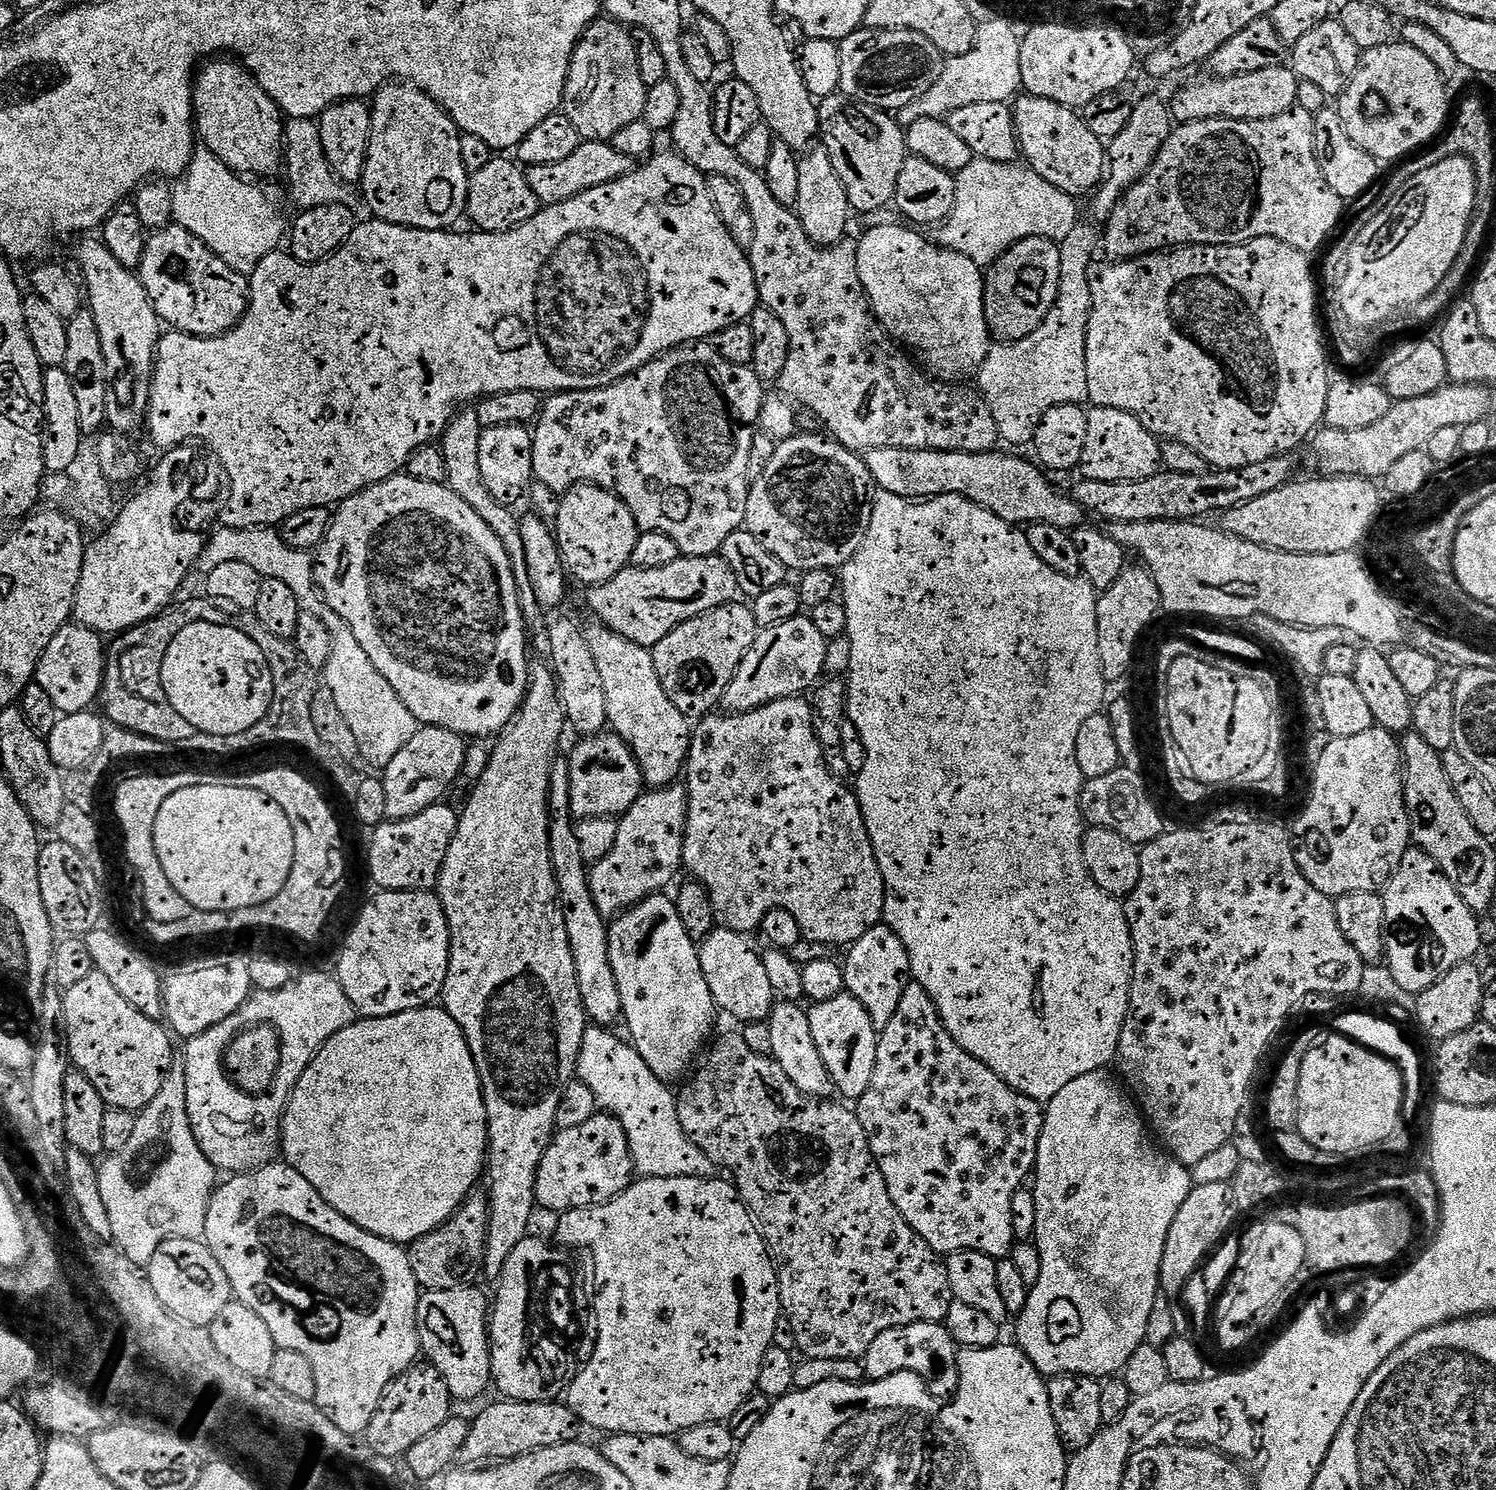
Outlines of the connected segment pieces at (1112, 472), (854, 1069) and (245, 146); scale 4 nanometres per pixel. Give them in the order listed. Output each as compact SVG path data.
M1092 406L1087 409L1088 417L1086 418L1086 440L1084 449L1082 450L1082 458L1080 459L1079 471L1085 480L1137 480L1142 476L1152 476L1160 467L1160 446L1161 441L1152 435L1150 430L1146 430L1146 426L1142 426L1142 422L1138 422L1138 418L1134 414L1130 414L1126 410L1118 410L1111 406Z
M847 990L828 1000L815 1001L811 1007L807 1009L810 1034L814 1038L814 1046L818 1046L818 1054L822 1054L822 1062L826 1062L833 1089L837 1093L840 1091L845 1101L859 1101L874 1072L878 1039L876 1025L872 1023L866 1006L862 1006L862 1002Z
M228 58L209 59L194 76L192 115L194 132L199 143L212 151L233 172L237 174L257 172L260 176L268 176L271 172L278 171L279 168L281 171L282 157L286 152L285 121L282 119L280 109L270 98L270 94L266 94L266 90L262 90L262 86L257 82L255 76L243 64L233 62Z

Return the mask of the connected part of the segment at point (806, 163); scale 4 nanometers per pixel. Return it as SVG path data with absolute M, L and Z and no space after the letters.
M812 146L799 157L798 163L798 194L794 211L800 219L802 230L815 244L831 246L843 241L844 227L848 224L850 207L847 191L843 189L834 166L831 165L830 154L823 146Z

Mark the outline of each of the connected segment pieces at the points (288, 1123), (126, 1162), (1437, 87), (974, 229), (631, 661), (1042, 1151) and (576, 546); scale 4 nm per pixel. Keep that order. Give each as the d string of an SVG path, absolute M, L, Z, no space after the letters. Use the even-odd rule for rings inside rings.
M429 1006L419 1008L418 1010L406 1010L402 1014L390 1014L389 1016L373 1016L371 1018L360 1018L344 1029L334 1033L334 1035L321 1046L315 1058L306 1066L305 1072L298 1078L297 1086L290 1093L290 1099L287 1101L286 1107L283 1109L282 1121L282 1152L284 1150L287 1163L298 1170L298 1174L302 1174L302 1178L306 1178L306 1182L310 1182L314 1186L314 1190L318 1190L318 1194L330 1206L334 1206L334 1210L338 1210L340 1214L346 1218L350 1218L352 1222L358 1226L362 1226L364 1230L378 1236L393 1240L395 1244L401 1246L410 1246L416 1240L421 1240L423 1236L428 1236L435 1232L442 1224L448 1223L463 1209L468 1196L486 1172L486 1161L488 1158L488 1111L486 1110L486 1102L484 1101L484 1087L480 1081L478 1074L478 1066L474 1062L474 1058L470 1054L470 1046L466 1042L466 1034L462 1030L462 1026L458 1026L458 1022L454 1022L454 1018L444 1009L443 1006Z
M173 1070L169 1072L160 1093L133 1119L137 1120L133 1122L132 1133L125 1138L124 1145L104 1165L99 1165L102 1202L113 1230L112 1240L131 1262L147 1266L164 1240L203 1237L208 1203L218 1187L218 1169L207 1160L199 1142L195 1140L188 1114L184 1073Z
M1389 42L1365 48L1360 63L1338 94L1340 121L1353 142L1376 157L1377 161L1400 160L1415 148L1430 143L1443 128L1445 131L1450 120L1450 104L1448 108L1448 92L1444 88L1447 88L1446 81L1438 74L1438 70L1434 70L1434 62L1430 62L1430 58L1425 58L1419 50L1414 50L1414 46Z
M974 158L955 173L954 179L956 182L954 206L947 220L939 225L938 243L941 248L949 248L966 254L966 258L970 258L975 264L981 266L988 266L996 262L1011 244L1016 244L1031 236L1046 235L1046 230L1054 228L1052 222L1056 222L1056 216L1060 214L1060 208L1054 210L1054 190L1058 190L1058 186L1050 186L1050 182L1046 182L1046 178L1042 178L1031 168L1021 166L1016 162L1003 164L993 160ZM1006 214L1012 216L1012 226L1006 226Z
M592 622L592 625L587 625L584 628L584 638L586 640L586 646L590 646L590 654L594 656L594 663L598 665L598 675L602 678L602 690L606 692L606 714L608 715L608 724L611 731L616 735L621 736L626 742L626 746L634 754L634 758L638 762L640 767L640 773L644 776L645 785L649 789L662 788L664 785L671 783L677 779L676 776L685 771L686 761L688 759L688 741L690 739L690 720L689 717L682 714L682 710L678 710L678 706L674 706L674 702L670 702L670 698L662 690L662 682L658 678L658 670L654 670L654 658L651 651L643 644L635 644L630 642L626 638L622 638L622 634L618 634L614 630L604 627L599 622Z
M1089 1070L1081 1076L1073 1076L1060 1090L1051 1093L1043 1109L1044 1125L1038 1138L1034 1165L1036 1181L1032 1184L1032 1208L1036 1211L1034 1243L1038 1254L1041 1255L1041 1269L1038 1280L1028 1289L1028 1301L1024 1309L1018 1314L1017 1320L1020 1321L1016 1324L1014 1340L1028 1355L1032 1365L1048 1378L1061 1376L1067 1372L1075 1376L1093 1378L1111 1376L1123 1369L1126 1358L1130 1358L1130 1354L1138 1345L1145 1343L1150 1310L1154 1310L1154 1302L1160 1292L1160 1267L1166 1246L1166 1234L1170 1230L1170 1222L1174 1222L1174 1214L1178 1214L1182 1202L1186 1200L1194 1187L1194 1179L1192 1180L1191 1174L1188 1173L1191 1171L1153 1139L1141 1109L1133 1103L1129 1093L1119 1083L1116 1085L1106 1073L1107 1071L1104 1070Z
M581 482L573 484L559 500L554 533L567 575L573 581L581 580L587 586L595 586L629 567L638 529L630 510L615 492Z

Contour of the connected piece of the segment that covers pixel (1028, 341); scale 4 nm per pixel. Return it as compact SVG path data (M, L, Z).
M1075 226L1065 233L1058 247L1060 276L1054 283L1056 301L1052 309L1029 336L1013 344L993 343L978 373L978 391L988 404L999 439L1008 444L1031 445L1034 438L1028 432L1035 437L1036 426L1045 409L1055 404L1083 405L1088 400L1086 325L1092 305L1088 281L1093 263L1092 232L1088 228Z

